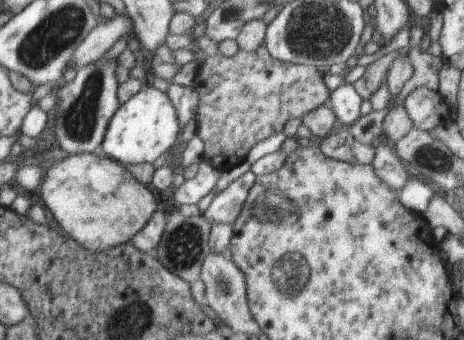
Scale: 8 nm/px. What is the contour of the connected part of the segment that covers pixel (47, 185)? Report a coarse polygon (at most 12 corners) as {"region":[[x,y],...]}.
{"region":[[118,161],[54,163],[40,197],[90,251],[129,243],[156,199]]}

